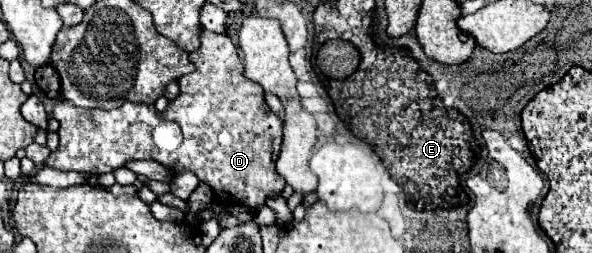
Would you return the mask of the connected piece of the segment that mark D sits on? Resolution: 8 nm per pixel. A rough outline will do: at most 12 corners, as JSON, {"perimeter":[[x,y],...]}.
{"perimeter":[[225,34],[179,96],[59,102],[47,166],[155,160],[249,210],[283,192],[283,122]]}

